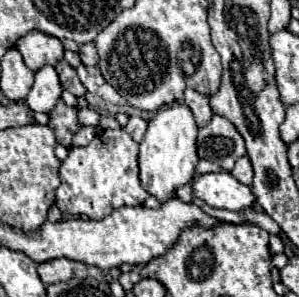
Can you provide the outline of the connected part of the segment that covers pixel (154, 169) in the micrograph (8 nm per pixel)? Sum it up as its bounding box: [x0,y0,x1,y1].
[139,102,199,202]

